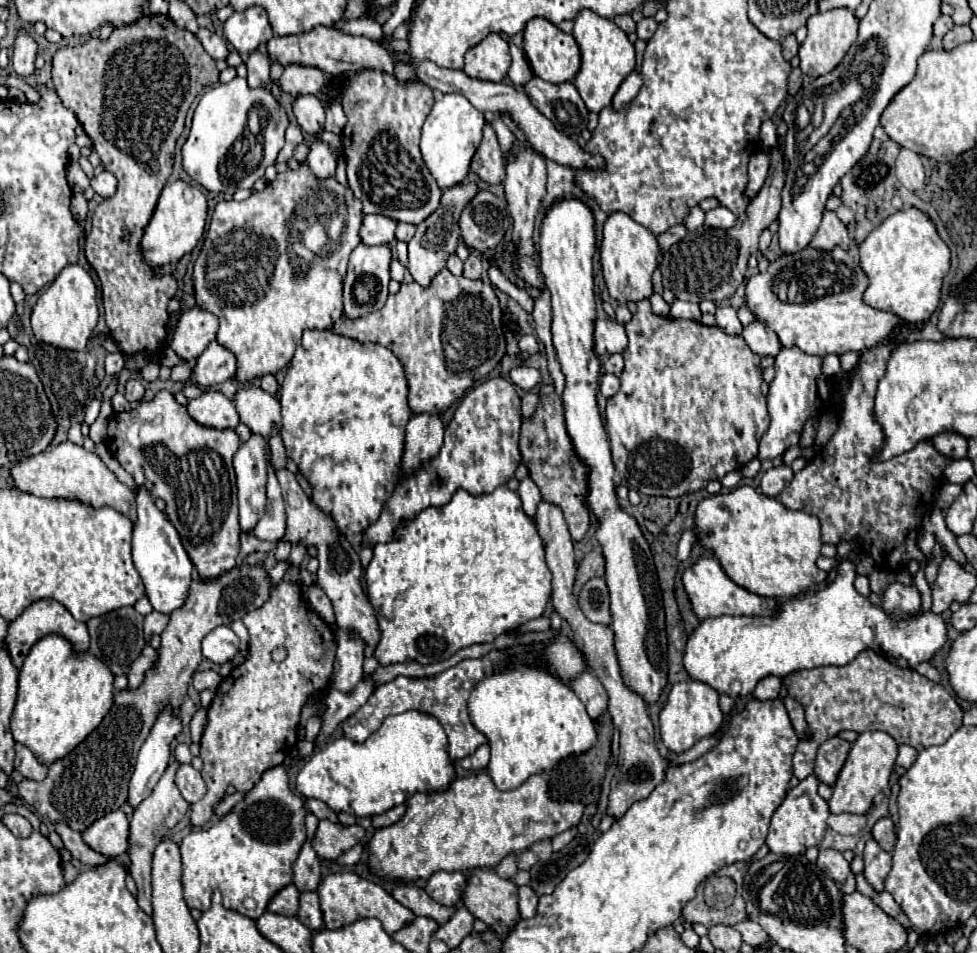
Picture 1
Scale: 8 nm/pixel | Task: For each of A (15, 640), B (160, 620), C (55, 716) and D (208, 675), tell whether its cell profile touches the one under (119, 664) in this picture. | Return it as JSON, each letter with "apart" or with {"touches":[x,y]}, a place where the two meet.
{"A":{"touches":[89,636]},"B":{"touches":[143,631]},"C":{"touches":[102,662]},"D":"apart"}

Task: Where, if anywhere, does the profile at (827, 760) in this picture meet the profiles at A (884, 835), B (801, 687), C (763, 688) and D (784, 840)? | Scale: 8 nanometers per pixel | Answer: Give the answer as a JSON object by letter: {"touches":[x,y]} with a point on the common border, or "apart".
{"A":"apart","B":{"touches":[817,750]},"C":"apart","D":{"touches":[816,776]}}

